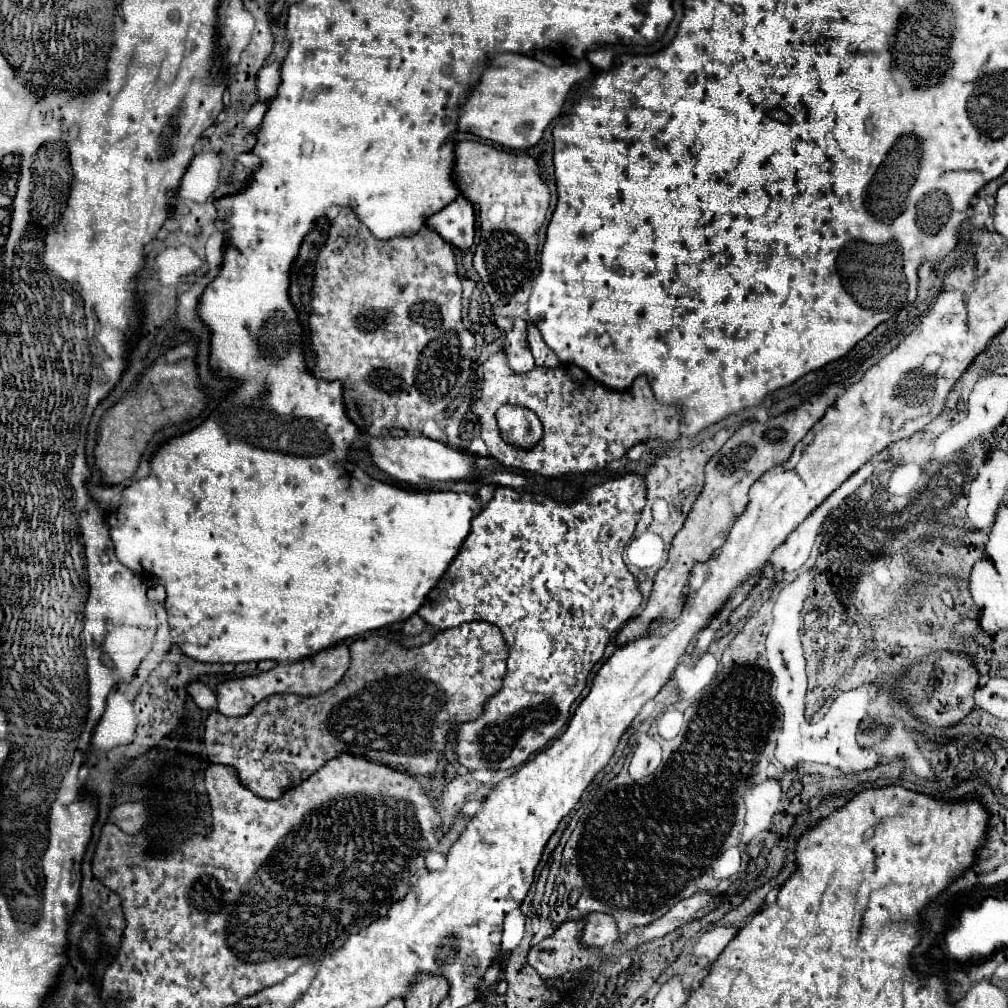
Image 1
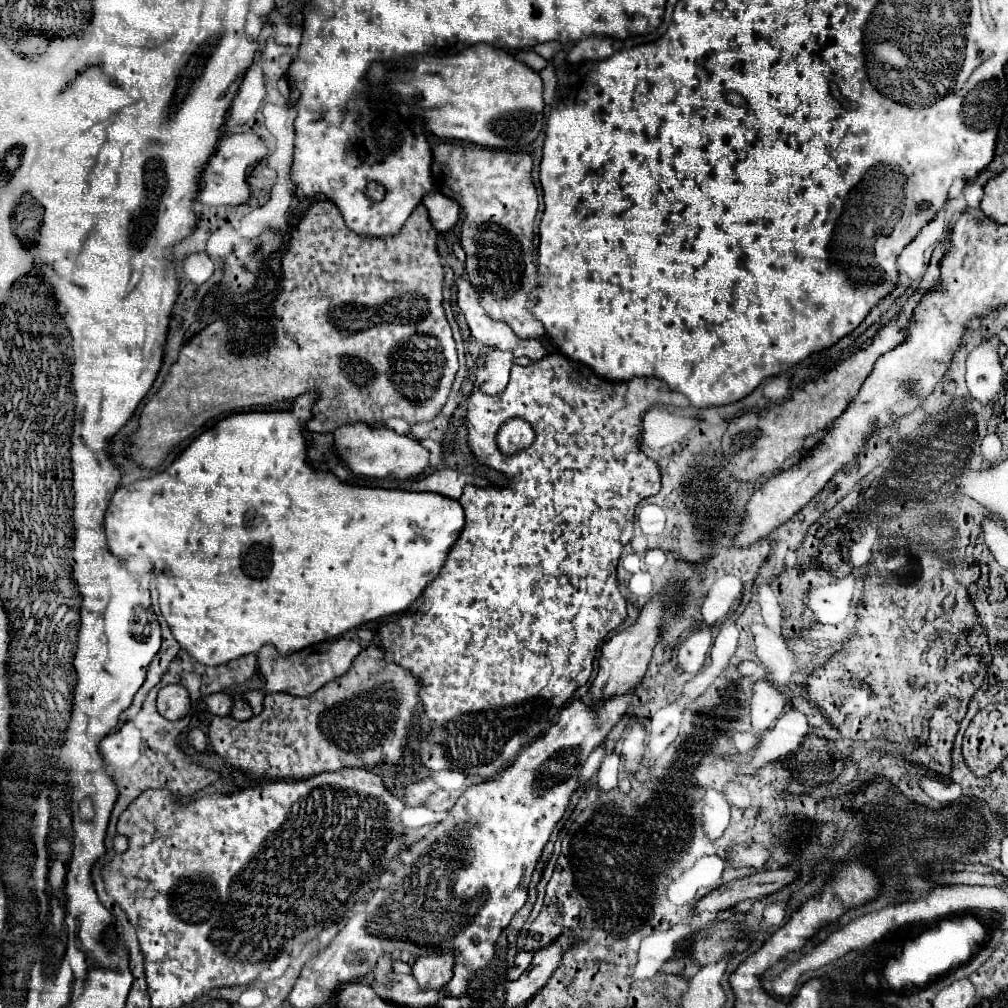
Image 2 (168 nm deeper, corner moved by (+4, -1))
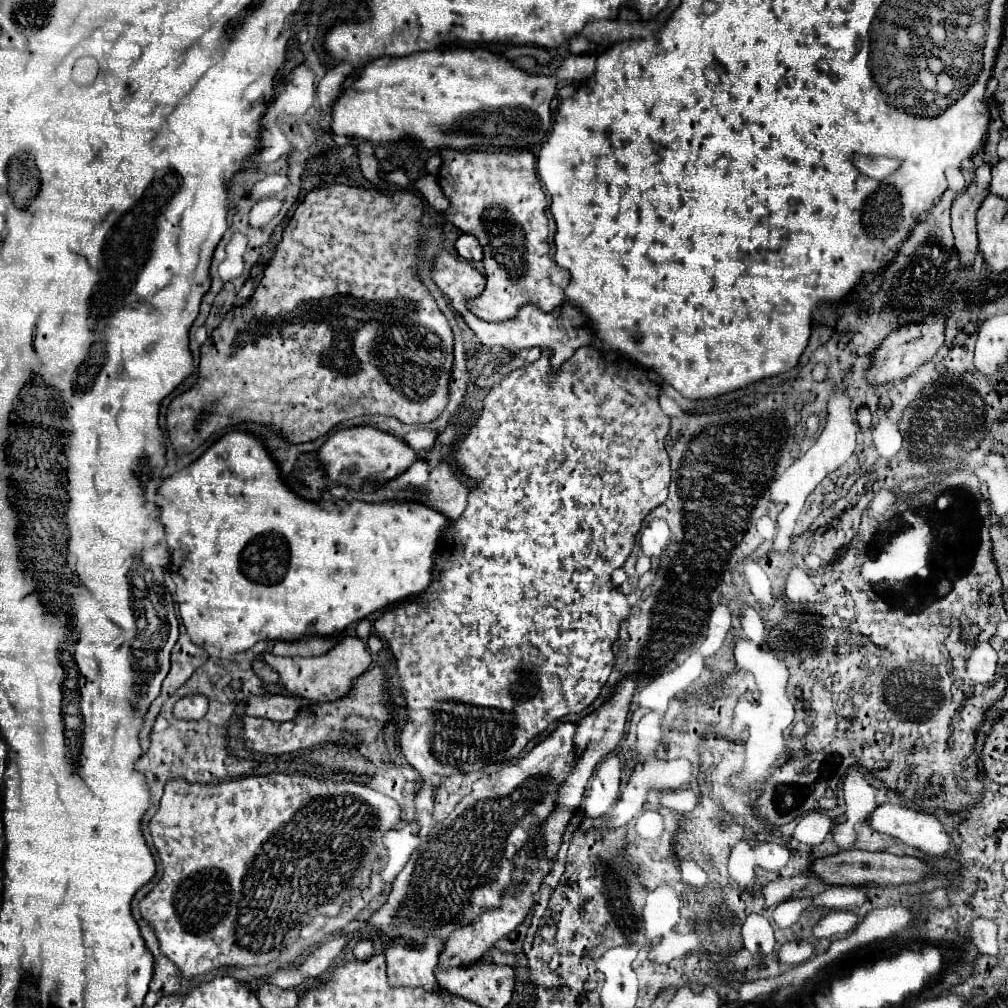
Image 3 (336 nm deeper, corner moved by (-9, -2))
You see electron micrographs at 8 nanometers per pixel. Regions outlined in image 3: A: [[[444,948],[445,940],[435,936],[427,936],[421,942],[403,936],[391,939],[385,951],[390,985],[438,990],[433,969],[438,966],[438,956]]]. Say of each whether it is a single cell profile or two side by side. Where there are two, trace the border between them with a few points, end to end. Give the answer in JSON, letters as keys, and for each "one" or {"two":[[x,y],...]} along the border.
{"A":"one"}

